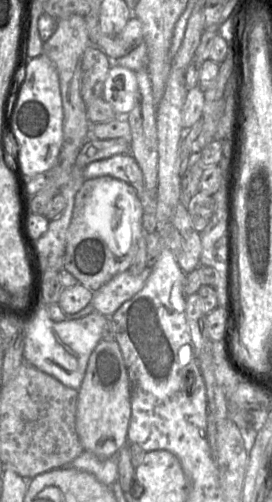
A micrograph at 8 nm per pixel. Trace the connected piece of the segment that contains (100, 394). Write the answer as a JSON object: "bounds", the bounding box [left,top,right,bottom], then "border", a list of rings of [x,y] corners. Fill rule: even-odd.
{"bounds":[76,340,130,458],"border":[[[101,340],[90,355],[78,390],[76,430],[84,450],[100,458],[117,456],[119,450],[128,443],[130,418],[130,384],[122,353],[116,340]]]}

